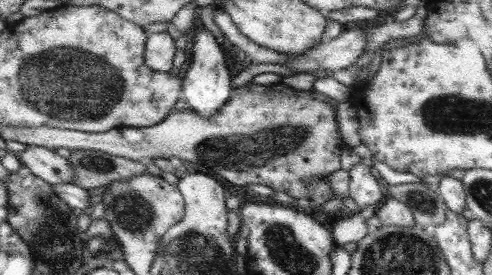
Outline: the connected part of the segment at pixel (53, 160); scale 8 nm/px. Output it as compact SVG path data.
M30 144L16 155L24 167L52 185L74 182L73 164L67 158L58 155L56 150Z

